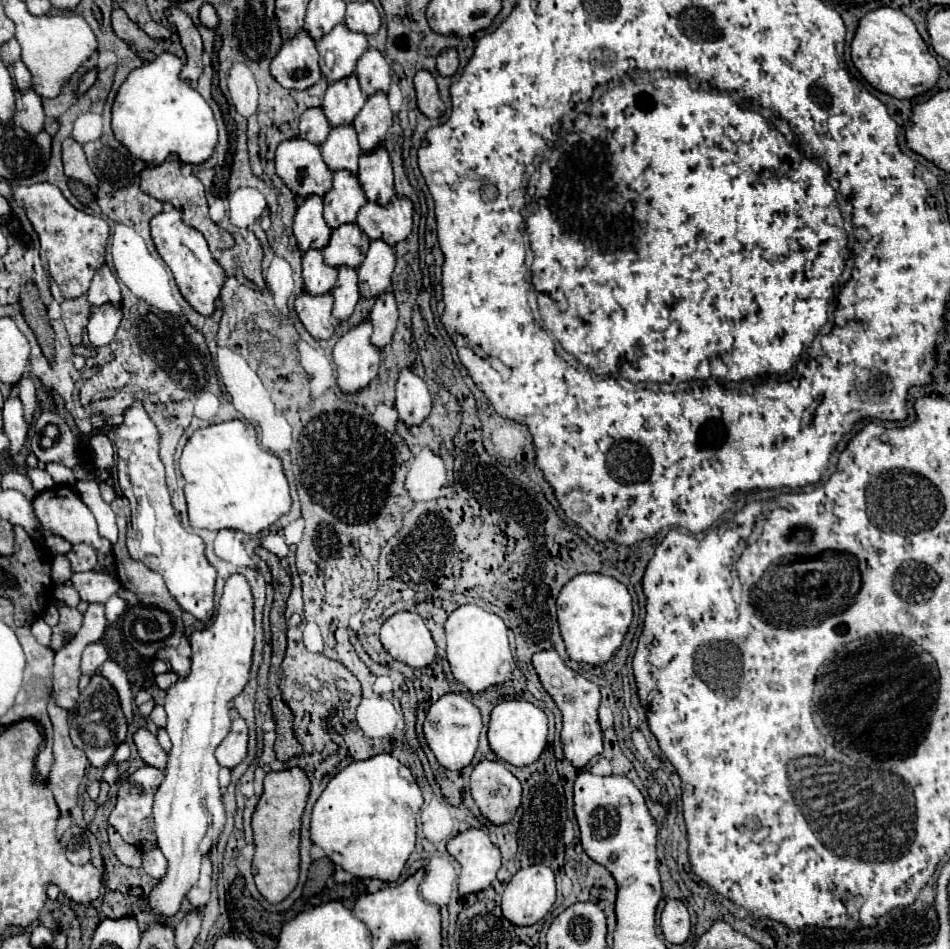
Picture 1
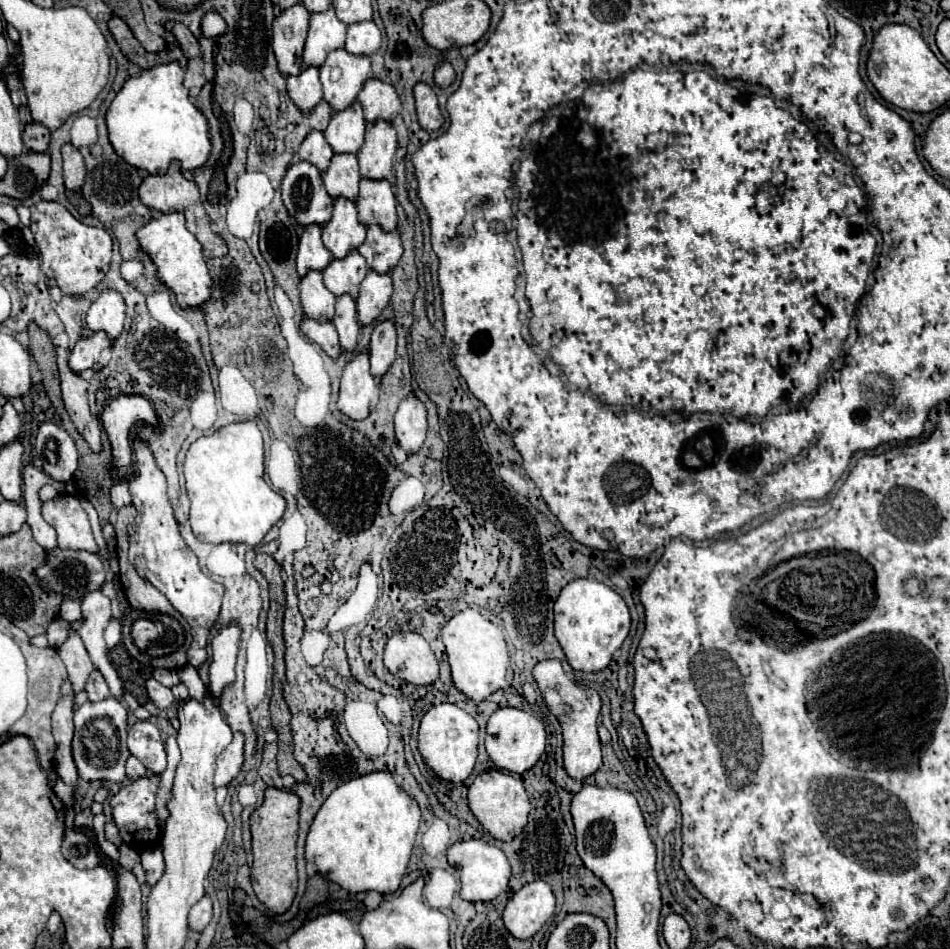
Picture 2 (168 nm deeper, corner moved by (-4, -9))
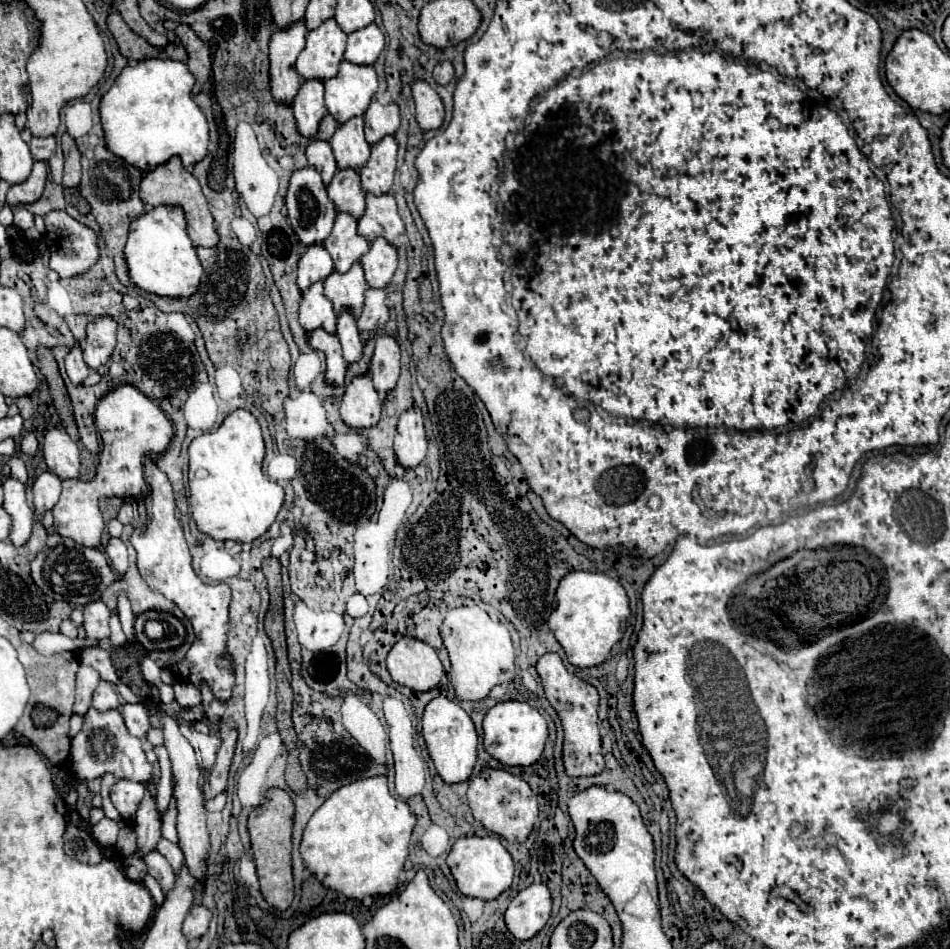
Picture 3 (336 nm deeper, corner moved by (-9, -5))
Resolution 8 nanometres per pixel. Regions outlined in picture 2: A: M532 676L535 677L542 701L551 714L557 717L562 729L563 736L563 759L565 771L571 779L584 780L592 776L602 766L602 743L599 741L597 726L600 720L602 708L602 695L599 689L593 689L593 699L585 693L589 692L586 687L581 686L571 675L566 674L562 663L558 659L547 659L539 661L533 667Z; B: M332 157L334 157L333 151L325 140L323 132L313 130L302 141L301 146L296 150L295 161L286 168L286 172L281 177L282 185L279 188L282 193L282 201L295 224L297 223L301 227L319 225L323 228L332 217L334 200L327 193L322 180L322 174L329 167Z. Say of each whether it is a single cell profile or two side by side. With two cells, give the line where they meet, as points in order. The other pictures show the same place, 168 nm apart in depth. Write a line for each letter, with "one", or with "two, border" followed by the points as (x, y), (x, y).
A: one
B: two, border (296, 159), (310, 162), (322, 173)

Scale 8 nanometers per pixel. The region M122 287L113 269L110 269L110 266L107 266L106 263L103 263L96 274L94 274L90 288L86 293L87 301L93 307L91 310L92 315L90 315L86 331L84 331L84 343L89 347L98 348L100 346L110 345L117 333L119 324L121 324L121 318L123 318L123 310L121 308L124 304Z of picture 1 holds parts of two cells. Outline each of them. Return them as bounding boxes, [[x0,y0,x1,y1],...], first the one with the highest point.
[[86,263,123,308],[84,303,123,348]]

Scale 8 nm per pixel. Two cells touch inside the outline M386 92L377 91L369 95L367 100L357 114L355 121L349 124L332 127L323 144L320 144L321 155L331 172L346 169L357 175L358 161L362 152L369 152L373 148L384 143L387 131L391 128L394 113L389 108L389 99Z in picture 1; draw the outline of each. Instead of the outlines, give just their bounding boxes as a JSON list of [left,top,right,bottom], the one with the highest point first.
[[352,91,394,152],[320,123,362,175]]

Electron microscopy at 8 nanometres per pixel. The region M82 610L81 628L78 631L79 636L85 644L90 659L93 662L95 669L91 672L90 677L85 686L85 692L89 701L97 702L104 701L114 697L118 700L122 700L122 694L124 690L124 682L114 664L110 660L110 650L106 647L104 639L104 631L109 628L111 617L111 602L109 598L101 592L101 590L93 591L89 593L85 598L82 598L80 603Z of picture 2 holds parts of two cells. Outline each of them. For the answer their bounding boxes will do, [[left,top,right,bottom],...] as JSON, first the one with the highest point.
[[79,590,124,700],[84,668,114,702]]

